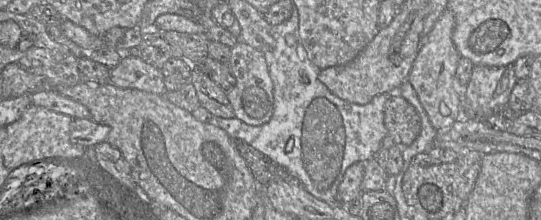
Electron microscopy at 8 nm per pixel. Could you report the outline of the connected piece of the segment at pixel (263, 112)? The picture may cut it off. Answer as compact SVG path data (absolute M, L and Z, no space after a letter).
M239 41L231 47L229 68L236 79L234 87L227 92L235 117L251 126L267 123L274 111L273 83L269 75L265 54Z

